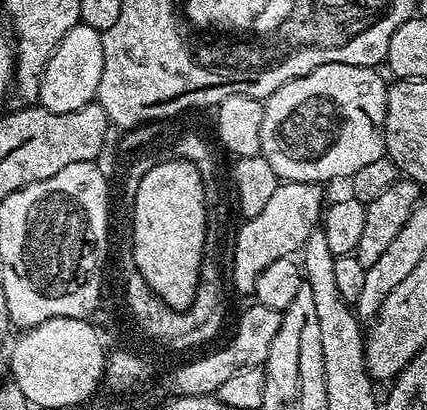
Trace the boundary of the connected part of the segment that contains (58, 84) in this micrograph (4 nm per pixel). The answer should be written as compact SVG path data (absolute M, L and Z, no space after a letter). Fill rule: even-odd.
M79 22L74 29L70 29L70 33L66 33L66 37L62 37L58 49L52 54L42 73L39 106L50 113L74 113L96 99L98 81L102 81L102 34L90 29L90 25Z

